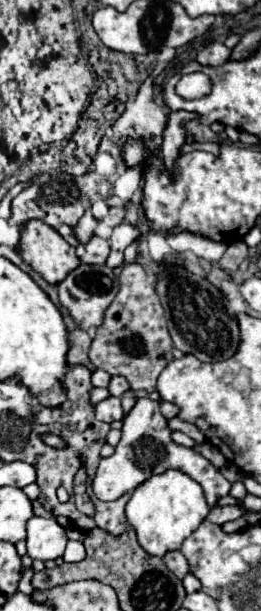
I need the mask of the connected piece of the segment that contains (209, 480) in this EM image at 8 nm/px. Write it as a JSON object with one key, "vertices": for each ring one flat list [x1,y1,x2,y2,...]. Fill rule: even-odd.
{"vertices":[[137,398,133,410,123,420,121,432,123,432,123,438,117,444,115,454,101,460,95,480,93,480,93,492,99,500,117,500,125,492,135,490,149,476,161,474,169,468,181,470,181,472,189,474,195,482,199,482,209,506,215,506,221,496,229,494,231,484,221,476,221,472,207,458,193,452,191,448,177,446,171,440,171,428,167,426,167,420,159,412,159,402,155,402,151,398]]}

